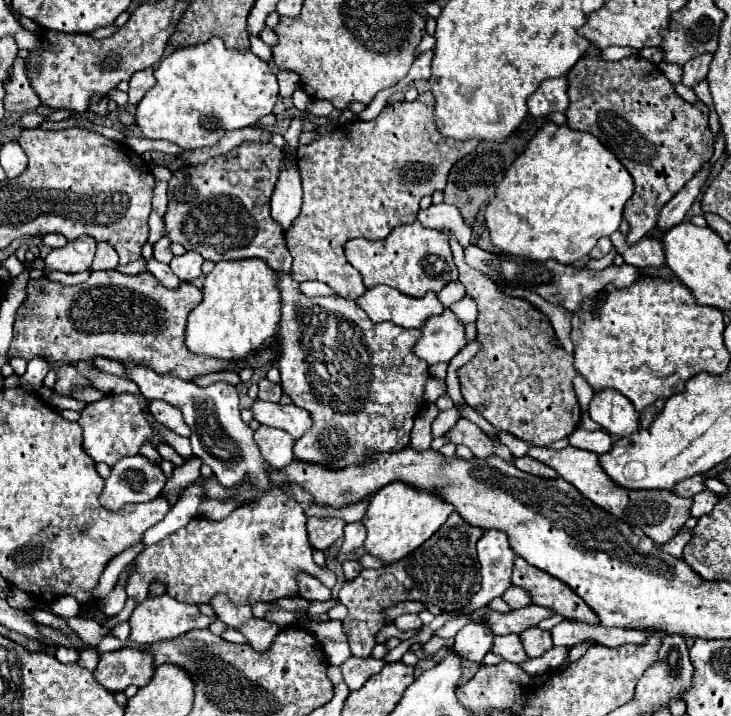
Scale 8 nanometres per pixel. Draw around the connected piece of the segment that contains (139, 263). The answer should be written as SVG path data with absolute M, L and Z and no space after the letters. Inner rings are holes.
M141 257L141 259L131 262L127 265L118 265L115 270L119 271L123 274L128 275L136 275L137 273L141 273L143 271L146 271L145 269L145 259Z

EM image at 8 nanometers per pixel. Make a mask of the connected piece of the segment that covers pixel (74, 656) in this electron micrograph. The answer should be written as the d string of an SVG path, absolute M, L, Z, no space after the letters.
M59 645L57 651L55 651L55 657L61 663L75 663L79 659L79 651L77 649L71 649L71 647L65 647L65 645Z

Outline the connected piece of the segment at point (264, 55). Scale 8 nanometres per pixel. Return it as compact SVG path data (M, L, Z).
M249 37L249 41L251 41L251 51L255 53L255 55L259 55L263 61L269 61L271 59L271 47L267 47L259 37Z

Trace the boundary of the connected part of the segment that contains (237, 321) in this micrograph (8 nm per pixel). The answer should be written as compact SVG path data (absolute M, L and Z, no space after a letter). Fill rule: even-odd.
M263 259L215 263L215 269L205 277L201 305L189 313L185 335L189 351L235 361L261 349L267 339L277 335L281 319L281 291L277 279L277 273L269 269Z

